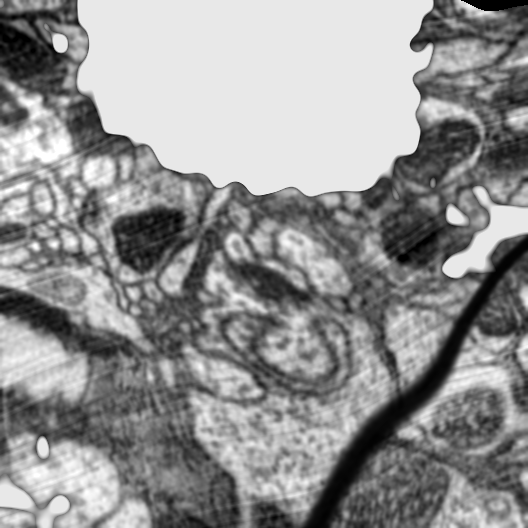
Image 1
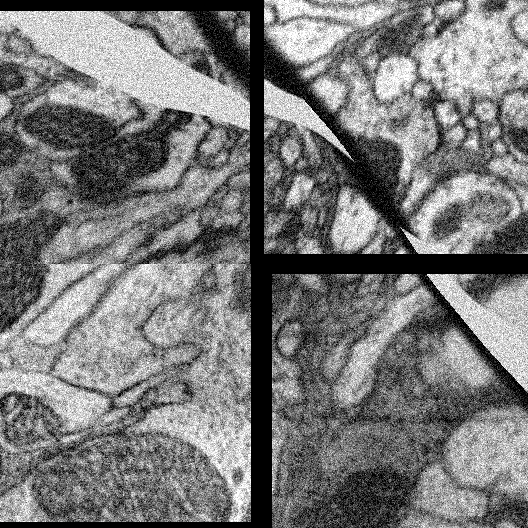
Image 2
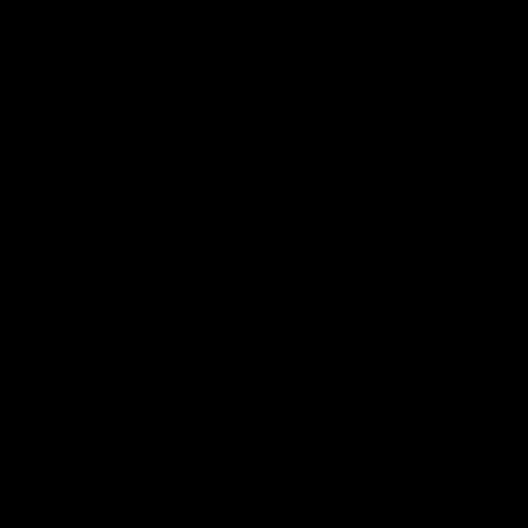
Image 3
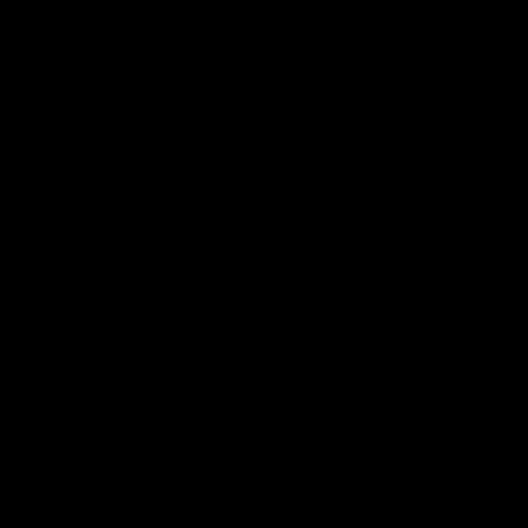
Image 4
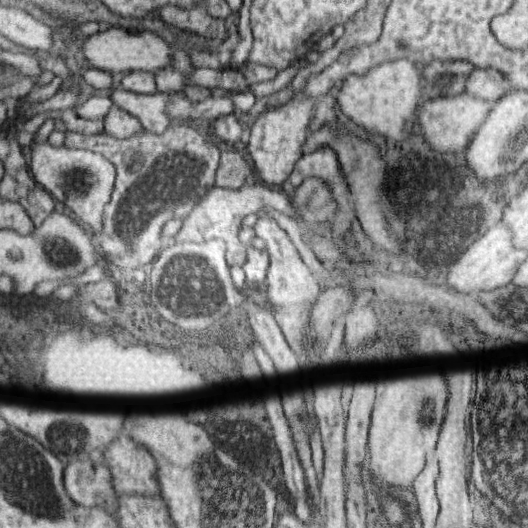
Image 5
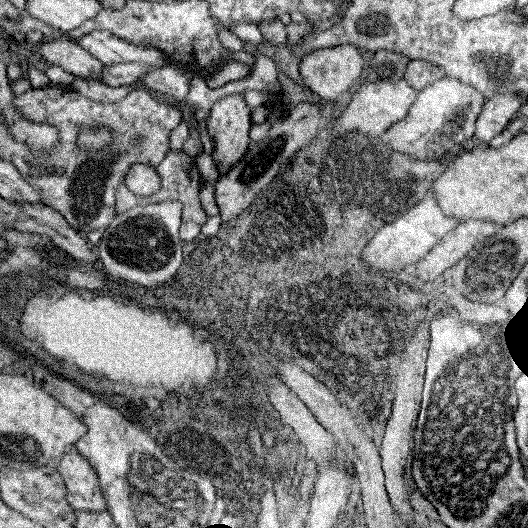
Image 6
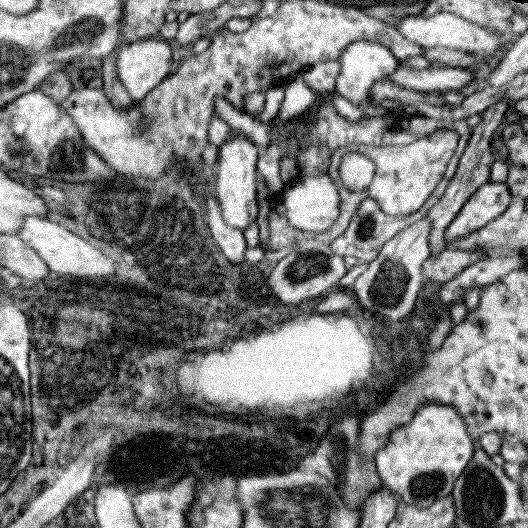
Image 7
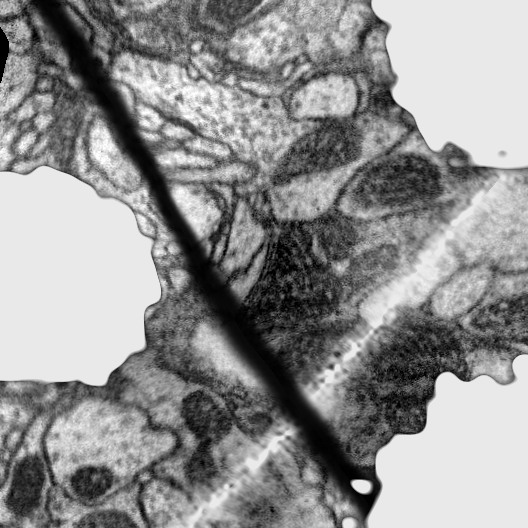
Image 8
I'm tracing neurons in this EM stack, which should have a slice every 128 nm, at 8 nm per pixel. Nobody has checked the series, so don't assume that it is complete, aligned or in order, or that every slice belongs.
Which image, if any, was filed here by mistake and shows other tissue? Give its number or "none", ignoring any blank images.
none

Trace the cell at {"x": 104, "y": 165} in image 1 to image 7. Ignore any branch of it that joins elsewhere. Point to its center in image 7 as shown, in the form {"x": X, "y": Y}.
{"x": 363, "y": 62}

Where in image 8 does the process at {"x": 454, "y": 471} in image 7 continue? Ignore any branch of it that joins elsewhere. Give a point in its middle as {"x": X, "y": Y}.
{"x": 97, "y": 453}

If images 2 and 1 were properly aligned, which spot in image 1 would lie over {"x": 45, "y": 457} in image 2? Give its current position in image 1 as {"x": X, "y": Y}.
{"x": 432, "y": 466}

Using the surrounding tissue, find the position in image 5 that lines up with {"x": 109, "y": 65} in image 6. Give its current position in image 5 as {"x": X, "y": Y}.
{"x": 153, "y": 101}

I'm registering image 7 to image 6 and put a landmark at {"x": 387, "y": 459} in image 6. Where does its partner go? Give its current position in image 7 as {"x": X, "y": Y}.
{"x": 51, "y": 441}

